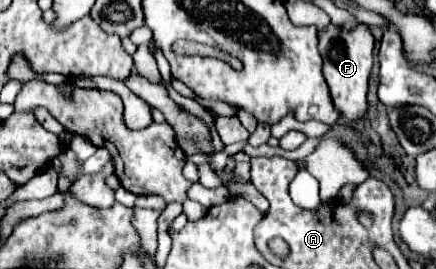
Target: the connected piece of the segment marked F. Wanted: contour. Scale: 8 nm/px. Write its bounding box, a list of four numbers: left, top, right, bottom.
[319,24,375,120]

